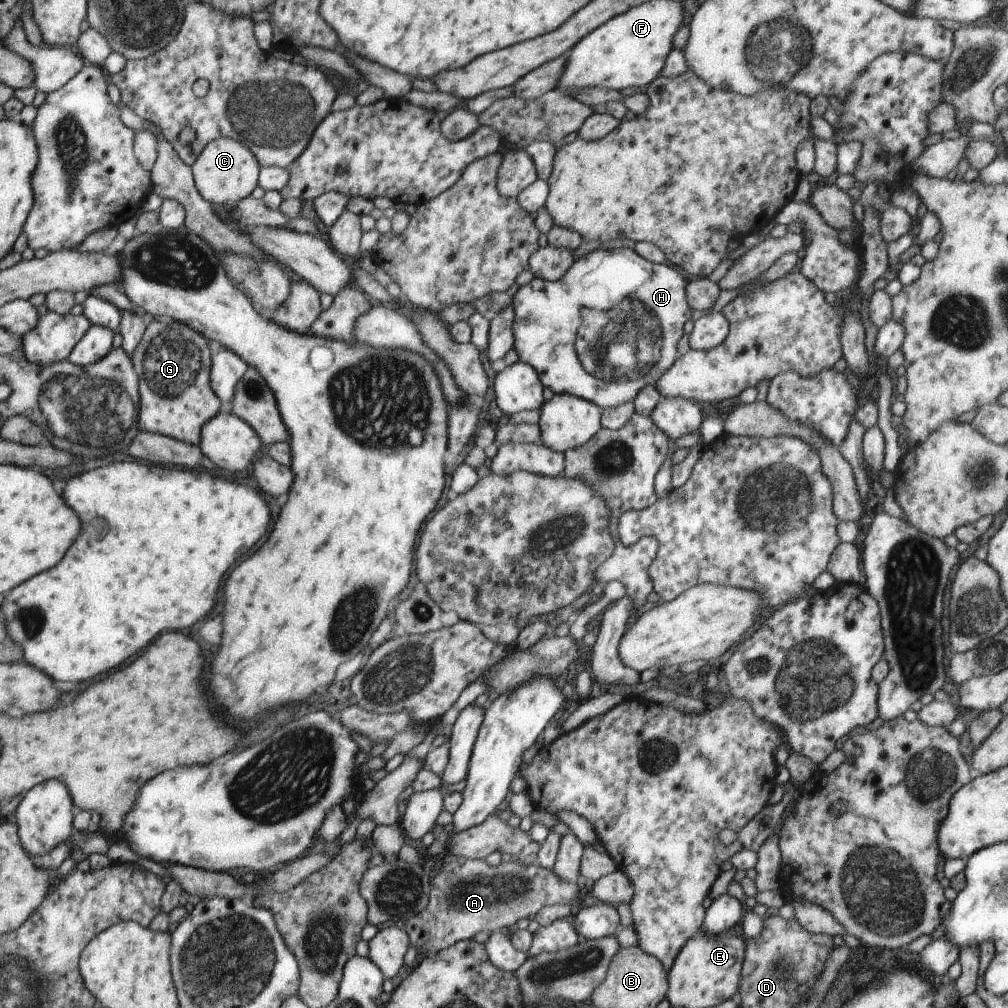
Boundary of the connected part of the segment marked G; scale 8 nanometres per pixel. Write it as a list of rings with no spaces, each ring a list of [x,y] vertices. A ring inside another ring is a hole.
[[[170,317],[149,318],[131,357],[139,382],[140,431],[200,444],[203,427],[223,409],[223,402],[210,386],[213,348],[207,337],[188,324]]]

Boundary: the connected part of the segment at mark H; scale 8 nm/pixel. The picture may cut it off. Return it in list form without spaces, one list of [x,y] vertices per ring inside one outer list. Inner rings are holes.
[[[633,246],[611,250],[596,249],[576,260],[560,280],[545,281],[534,277],[530,283],[517,288],[511,303],[515,314],[512,325],[513,348],[518,354],[519,360],[535,368],[542,385],[553,390],[555,394],[574,395],[597,404],[601,409],[620,406],[626,402],[633,401],[638,392],[645,386],[655,386],[664,372],[670,370],[674,362],[678,360],[679,353],[676,351],[676,346],[678,345],[678,340],[684,335],[684,324],[691,320],[694,311],[688,304],[686,287],[686,280],[676,268],[672,268],[672,266],[668,266],[665,263],[656,264],[642,258]]]

